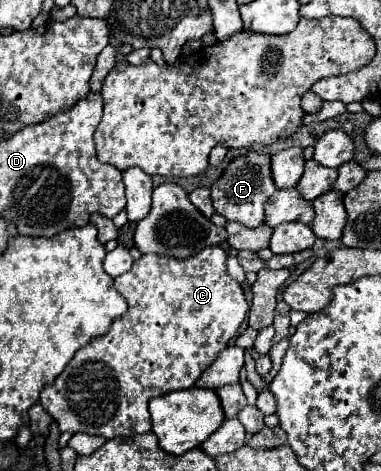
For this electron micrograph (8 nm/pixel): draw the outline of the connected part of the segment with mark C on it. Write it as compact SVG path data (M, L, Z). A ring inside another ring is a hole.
M208 246L186 260L144 254L126 274L114 278L114 288L128 302L128 312L112 322L106 336L80 348L54 384L46 386L40 394L40 404L58 422L60 432L84 432L104 438L132 438L150 432L150 398L172 390L192 388L236 336L246 318L248 302L244 290L228 276L224 262L226 252L220 246Z

